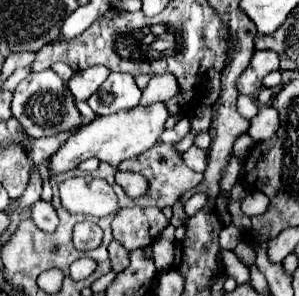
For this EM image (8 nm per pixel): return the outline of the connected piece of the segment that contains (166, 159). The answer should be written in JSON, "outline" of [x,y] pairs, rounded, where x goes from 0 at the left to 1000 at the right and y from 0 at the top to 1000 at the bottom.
{"outline":[[[522,480],[522,493],[508,493],[482,520],[468,520],[455,534],[428,534],[428,541],[395,554],[395,574],[448,574],[448,581],[482,588],[502,608],[502,655],[488,655],[482,669],[441,676],[441,689],[455,689],[455,696],[528,696],[528,703],[582,696],[622,642],[642,642],[669,622],[676,588],[635,574],[609,541],[609,514],[595,514],[582,493],[589,486],[569,486],[569,480]]]}

